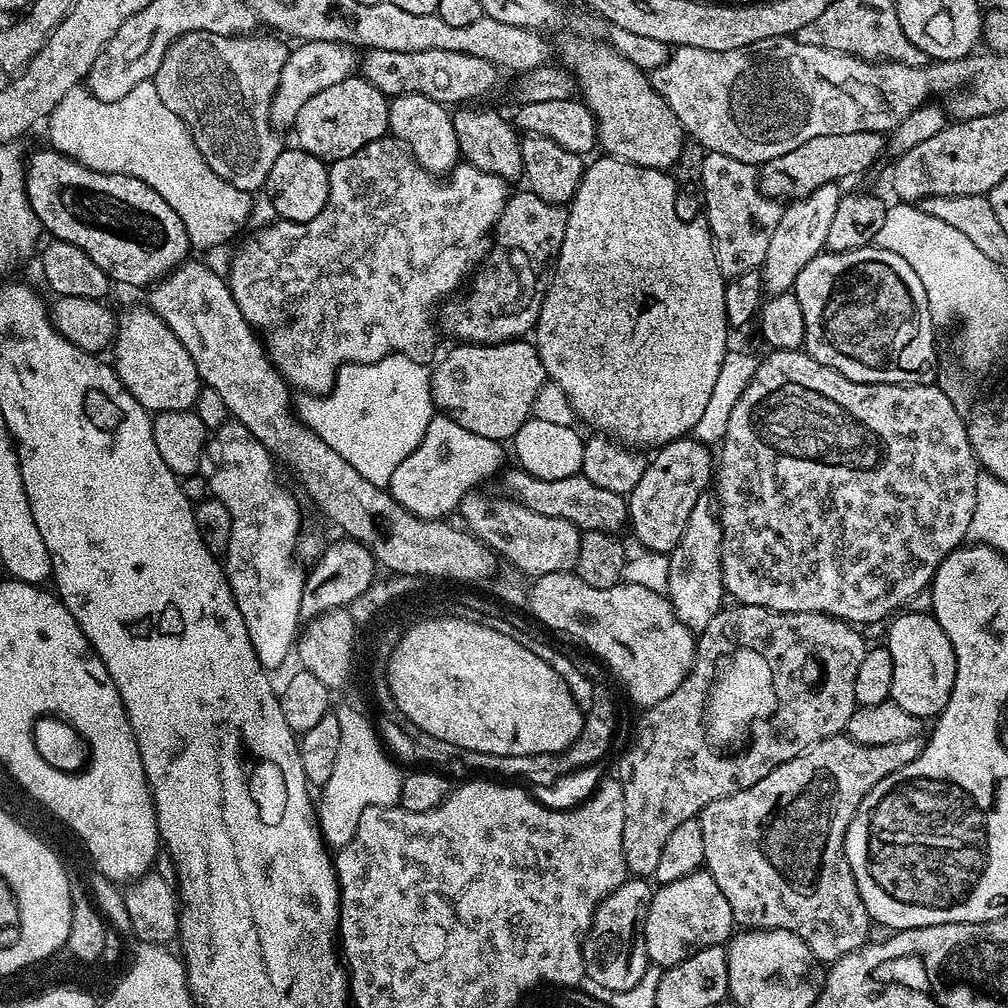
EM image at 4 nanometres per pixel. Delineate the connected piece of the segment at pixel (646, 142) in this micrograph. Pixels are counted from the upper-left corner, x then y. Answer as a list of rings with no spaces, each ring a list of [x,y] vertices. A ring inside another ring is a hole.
[[[568,38],[562,64],[576,80],[579,99],[594,114],[598,144],[607,155],[661,170],[679,162],[686,141],[684,127],[652,89],[649,73],[622,58],[608,43],[583,38]]]

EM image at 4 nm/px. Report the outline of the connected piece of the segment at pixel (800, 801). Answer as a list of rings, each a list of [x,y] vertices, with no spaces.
[[[846,734],[831,736],[825,740],[819,740],[813,748],[808,748],[798,758],[790,758],[790,762],[782,762],[782,766],[770,770],[770,774],[766,774],[766,778],[762,778],[762,782],[754,782],[754,786],[750,786],[746,790],[738,790],[726,798],[718,798],[707,804],[698,817],[705,851],[703,867],[712,875],[714,882],[718,882],[718,890],[722,890],[722,894],[726,894],[726,902],[730,902],[733,921],[744,930],[753,928],[790,930],[794,934],[798,934],[798,938],[802,938],[802,942],[806,942],[806,946],[810,946],[816,959],[821,962],[841,960],[846,954],[856,952],[869,943],[870,917],[862,902],[862,894],[858,894],[858,886],[854,882],[854,874],[850,870],[850,862],[846,858],[844,849],[846,830],[850,826],[858,806],[866,798],[866,794],[870,794],[870,790],[874,790],[874,786],[878,786],[878,782],[882,782],[882,778],[886,778],[890,774],[902,770],[902,766],[914,762],[914,758],[918,758],[922,754],[924,746],[923,739],[910,742],[890,742],[890,746],[866,746],[854,742]]]

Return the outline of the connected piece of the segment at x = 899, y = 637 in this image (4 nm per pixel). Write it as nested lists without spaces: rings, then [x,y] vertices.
[[[901,611],[887,625],[886,647],[890,650],[891,660],[894,661],[894,682],[890,697],[892,701],[902,706],[902,710],[907,710],[909,714],[921,718],[939,717],[948,701],[953,699],[956,677],[954,650],[942,626],[938,626],[938,622],[927,611]]]

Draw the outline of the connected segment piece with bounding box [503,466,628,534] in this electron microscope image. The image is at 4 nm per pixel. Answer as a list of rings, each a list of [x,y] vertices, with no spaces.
[[[519,466],[509,467],[503,473],[504,488],[509,497],[530,510],[540,514],[557,516],[565,519],[584,532],[610,532],[619,533],[620,527],[628,524],[628,501],[623,495],[614,490],[602,490],[602,486],[594,486],[590,478],[577,474],[570,478],[557,480],[543,480],[534,478]]]

